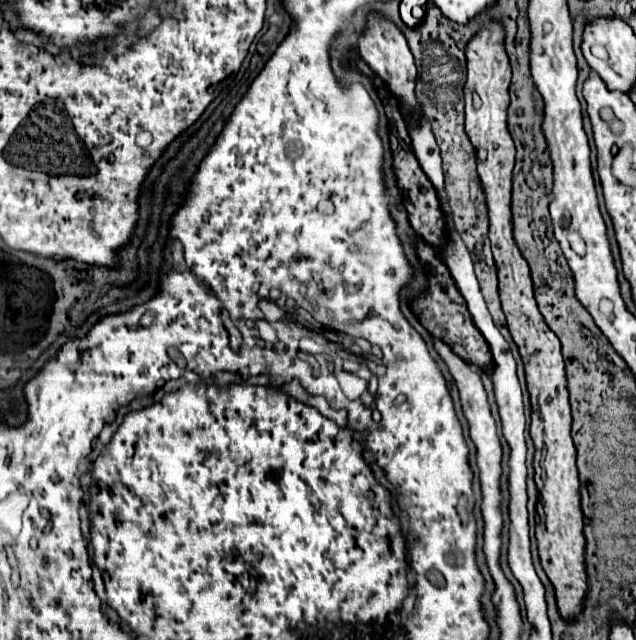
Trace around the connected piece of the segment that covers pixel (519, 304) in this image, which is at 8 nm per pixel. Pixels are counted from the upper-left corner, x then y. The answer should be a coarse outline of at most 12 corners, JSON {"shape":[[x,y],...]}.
{"shape":[[504,27],[466,45],[466,133],[490,209],[508,329],[526,367],[562,615],[586,595],[578,469],[558,337],[512,237]]}

